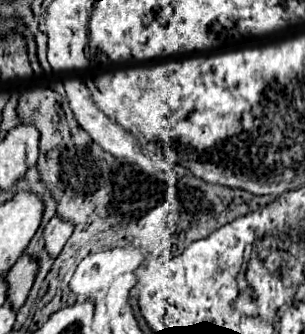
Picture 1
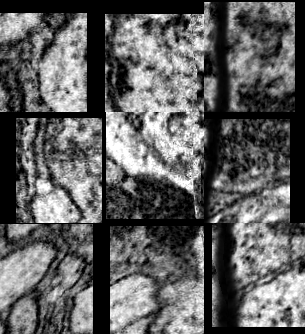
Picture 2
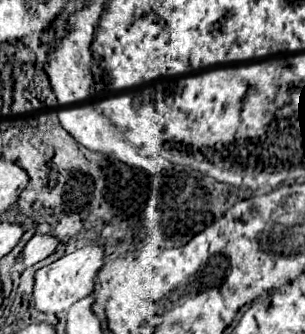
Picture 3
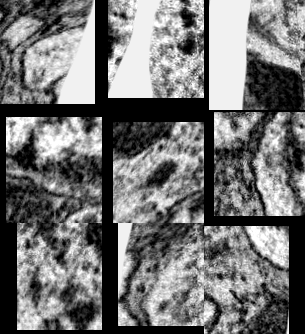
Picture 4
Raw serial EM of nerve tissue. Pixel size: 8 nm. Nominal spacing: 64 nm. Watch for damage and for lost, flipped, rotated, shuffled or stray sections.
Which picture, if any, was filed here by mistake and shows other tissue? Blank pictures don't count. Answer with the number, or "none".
none

